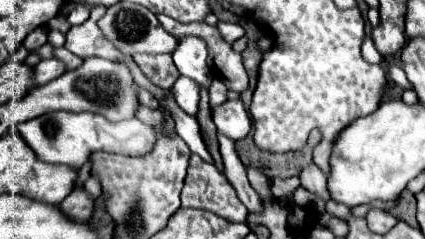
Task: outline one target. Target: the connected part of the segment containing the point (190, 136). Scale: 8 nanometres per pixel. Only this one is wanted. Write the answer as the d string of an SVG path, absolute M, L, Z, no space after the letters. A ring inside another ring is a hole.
M168 96L166 100L162 100L162 106L166 106L170 110L172 120L176 124L176 132L188 144L188 148L194 154L198 154L202 160L214 164L214 158L210 156L210 152L204 146L204 140L202 140L202 134L200 134L200 124L198 124L196 116L190 116L190 114L182 112L182 108L178 108L178 104L174 102L172 96Z

